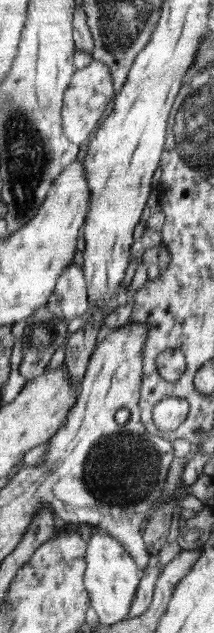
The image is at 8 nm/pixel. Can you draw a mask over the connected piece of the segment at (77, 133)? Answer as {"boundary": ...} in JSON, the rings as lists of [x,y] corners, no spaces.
{"boundary":[[[93,59],[88,66],[75,71],[64,91],[61,108],[63,133],[70,142],[78,146],[86,144],[86,140],[95,132],[98,122],[102,120],[106,106],[112,102],[114,92],[110,69],[102,61]]]}

